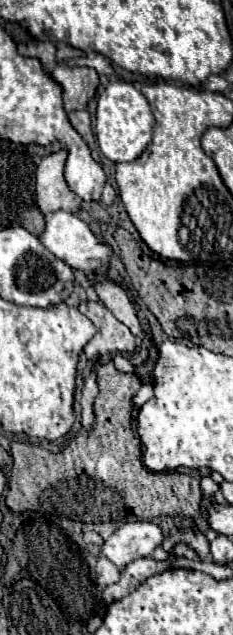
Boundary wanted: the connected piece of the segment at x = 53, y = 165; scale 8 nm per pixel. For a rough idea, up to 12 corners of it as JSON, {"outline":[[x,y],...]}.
{"outline":[[67,150],[37,166],[41,212],[77,212],[81,198],[67,186]]}

